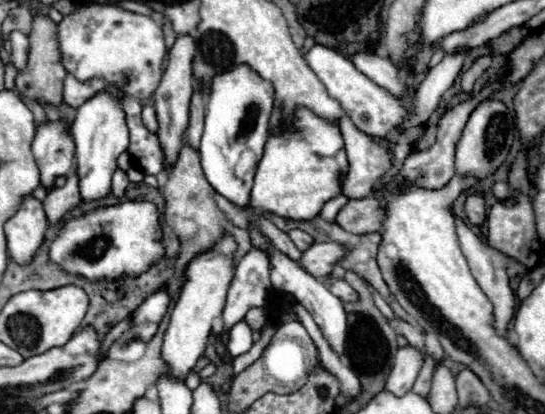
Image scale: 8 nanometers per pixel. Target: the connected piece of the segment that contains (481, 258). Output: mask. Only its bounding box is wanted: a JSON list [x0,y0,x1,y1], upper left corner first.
[457,220,527,338]

